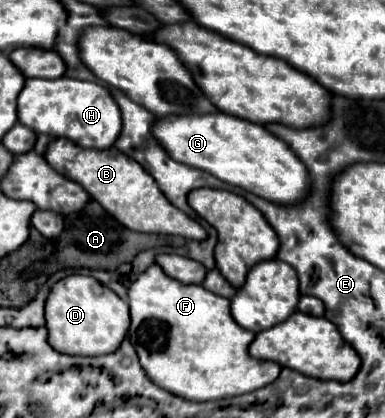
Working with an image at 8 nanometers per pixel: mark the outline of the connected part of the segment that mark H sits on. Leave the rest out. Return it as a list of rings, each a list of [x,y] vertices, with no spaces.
[[[29,78],[17,98],[17,118],[35,134],[67,138],[83,148],[111,148],[121,132],[121,112],[109,90],[75,78]]]

